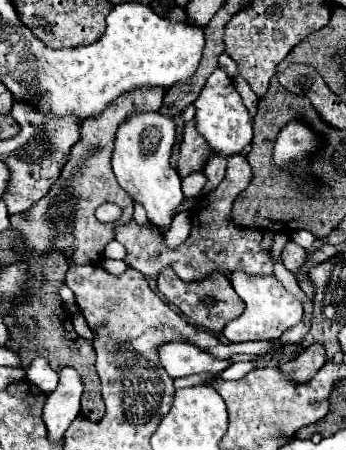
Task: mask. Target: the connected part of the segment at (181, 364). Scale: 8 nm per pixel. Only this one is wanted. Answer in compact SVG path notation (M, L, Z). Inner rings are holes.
M164 344L160 348L160 362L164 364L166 372L172 378L200 374L200 372L212 372L220 374L230 364L228 360L216 360L204 352L200 352L192 344Z

